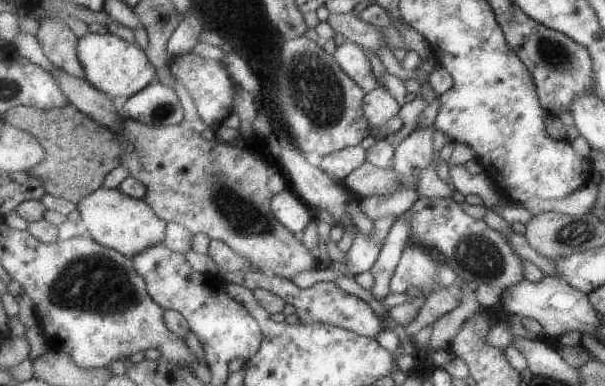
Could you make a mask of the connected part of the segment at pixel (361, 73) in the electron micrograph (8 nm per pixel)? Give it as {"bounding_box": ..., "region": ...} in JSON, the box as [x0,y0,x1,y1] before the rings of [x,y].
{"bounding_box":[334,41,378,93],"region":[[[347,41],[338,47],[334,53],[336,61],[343,70],[353,79],[366,93],[374,91],[378,86],[377,76],[373,72],[373,64],[363,52],[360,44]]]}

